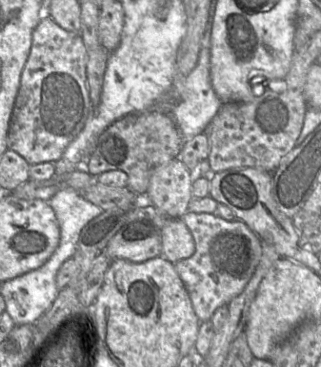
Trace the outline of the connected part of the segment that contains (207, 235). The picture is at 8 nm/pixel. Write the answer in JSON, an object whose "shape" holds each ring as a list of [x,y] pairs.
{"shape":[[[187,212],[182,217],[195,241],[195,253],[174,264],[200,322],[211,320],[217,308],[240,295],[262,255],[260,238],[242,221],[226,221],[210,213]]]}

